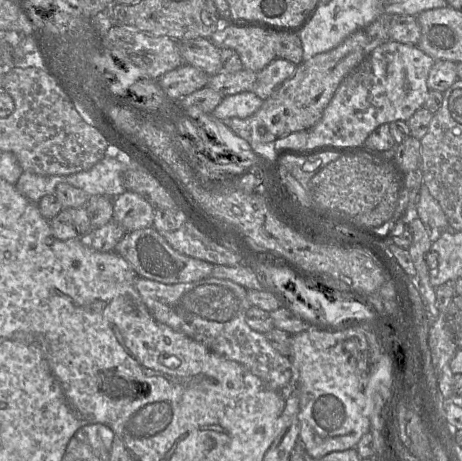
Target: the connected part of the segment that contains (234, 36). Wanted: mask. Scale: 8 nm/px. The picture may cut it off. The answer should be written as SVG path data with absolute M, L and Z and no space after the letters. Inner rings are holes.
M222 25L209 39L220 50L229 48L236 51L241 59L243 68L249 71L259 72L277 58L275 33L267 32L261 28L240 28Z

